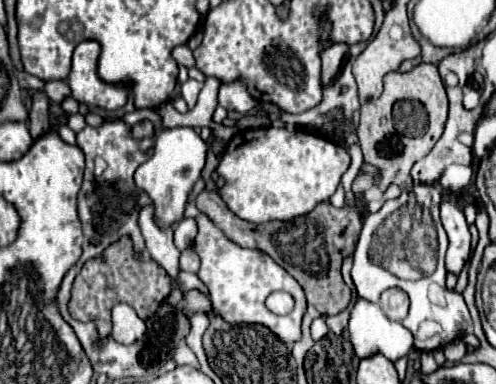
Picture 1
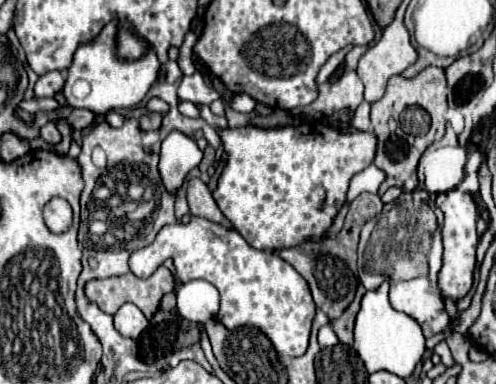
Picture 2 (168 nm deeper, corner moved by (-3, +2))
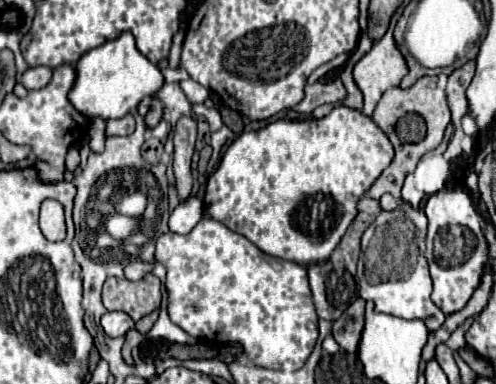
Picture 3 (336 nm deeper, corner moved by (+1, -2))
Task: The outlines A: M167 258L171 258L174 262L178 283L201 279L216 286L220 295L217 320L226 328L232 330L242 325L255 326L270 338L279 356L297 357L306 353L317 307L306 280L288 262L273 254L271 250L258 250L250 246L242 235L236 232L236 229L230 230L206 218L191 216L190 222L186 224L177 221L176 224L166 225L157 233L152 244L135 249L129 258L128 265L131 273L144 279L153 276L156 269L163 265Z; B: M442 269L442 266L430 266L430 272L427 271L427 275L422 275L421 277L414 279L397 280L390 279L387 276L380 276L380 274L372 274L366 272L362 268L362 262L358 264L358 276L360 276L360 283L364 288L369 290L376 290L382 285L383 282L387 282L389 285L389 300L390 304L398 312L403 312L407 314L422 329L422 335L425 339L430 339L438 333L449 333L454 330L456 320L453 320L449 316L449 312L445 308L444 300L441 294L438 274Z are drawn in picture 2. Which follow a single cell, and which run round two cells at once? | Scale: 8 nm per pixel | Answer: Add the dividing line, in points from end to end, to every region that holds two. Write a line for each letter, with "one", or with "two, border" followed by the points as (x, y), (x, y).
A: one
B: one

